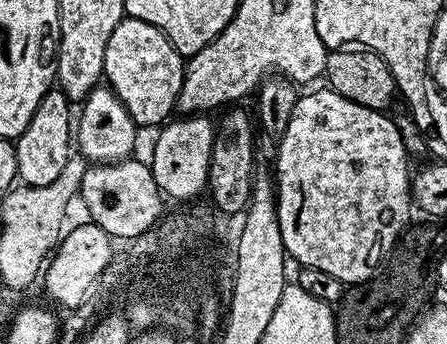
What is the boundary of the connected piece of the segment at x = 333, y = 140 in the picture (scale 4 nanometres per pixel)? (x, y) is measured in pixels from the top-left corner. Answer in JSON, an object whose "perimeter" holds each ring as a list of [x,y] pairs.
{"perimeter":[[[322,87],[316,93],[304,92],[299,98],[297,107],[293,107],[293,115],[285,127],[282,137],[278,138],[279,154],[273,158],[273,177],[277,182],[277,206],[281,239],[284,240],[286,256],[293,262],[299,261],[300,266],[318,267],[329,275],[341,279],[344,286],[361,285],[374,277],[377,270],[384,264],[385,258],[395,248],[402,232],[408,228],[412,220],[413,210],[413,177],[407,174],[407,149],[403,146],[403,137],[399,129],[386,116],[386,112],[369,107],[361,107],[361,103],[353,103],[345,99],[345,95],[337,95],[329,87]]]}

